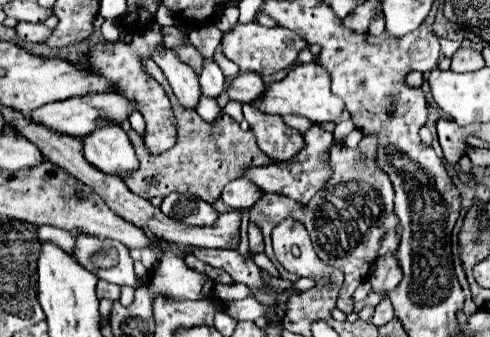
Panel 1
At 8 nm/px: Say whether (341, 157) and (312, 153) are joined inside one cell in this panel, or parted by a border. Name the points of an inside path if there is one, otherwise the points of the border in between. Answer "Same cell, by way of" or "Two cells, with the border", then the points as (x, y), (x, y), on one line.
Two cells, with the border (327, 157), (330, 154), (332, 145), (335, 142)

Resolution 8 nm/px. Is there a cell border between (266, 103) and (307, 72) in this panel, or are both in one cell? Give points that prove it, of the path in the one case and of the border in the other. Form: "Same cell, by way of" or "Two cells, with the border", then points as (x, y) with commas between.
Same cell, by way of (268, 99), (298, 74)

